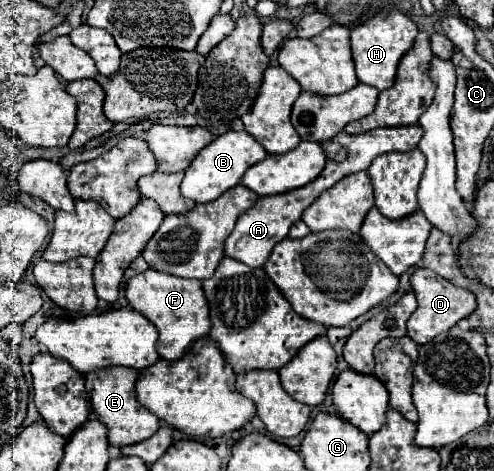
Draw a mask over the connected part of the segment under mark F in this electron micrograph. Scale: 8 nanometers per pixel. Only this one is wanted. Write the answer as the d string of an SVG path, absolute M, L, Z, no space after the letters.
M148 268L146 272L134 276L126 284L126 300L134 310L144 314L158 328L156 350L166 360L178 360L186 354L188 346L210 332L208 302L204 298L202 282L188 278L174 278L172 274L162 274Z

